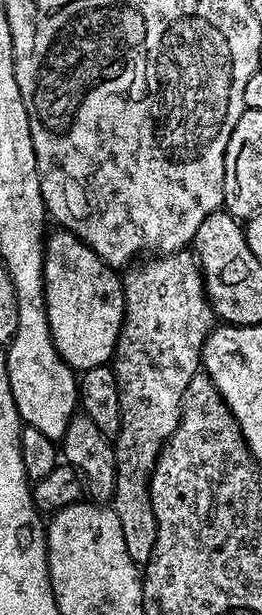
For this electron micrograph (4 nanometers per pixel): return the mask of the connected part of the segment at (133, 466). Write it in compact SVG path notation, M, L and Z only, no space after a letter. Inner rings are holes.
M189 250L157 254L134 263L124 273L123 287L125 321L121 324L117 348L111 361L119 386L121 407L121 429L115 437L117 489L113 492L111 507L123 526L123 543L127 545L127 554L131 554L137 565L144 566L149 563L155 550L157 537L155 510L151 510L149 497L149 475L157 465L161 449L173 437L173 431L181 420L181 399L187 390L187 382L195 379L202 367L201 347L215 327L215 317L213 305L205 294L205 277L201 274L201 265L198 264L196 255Z

